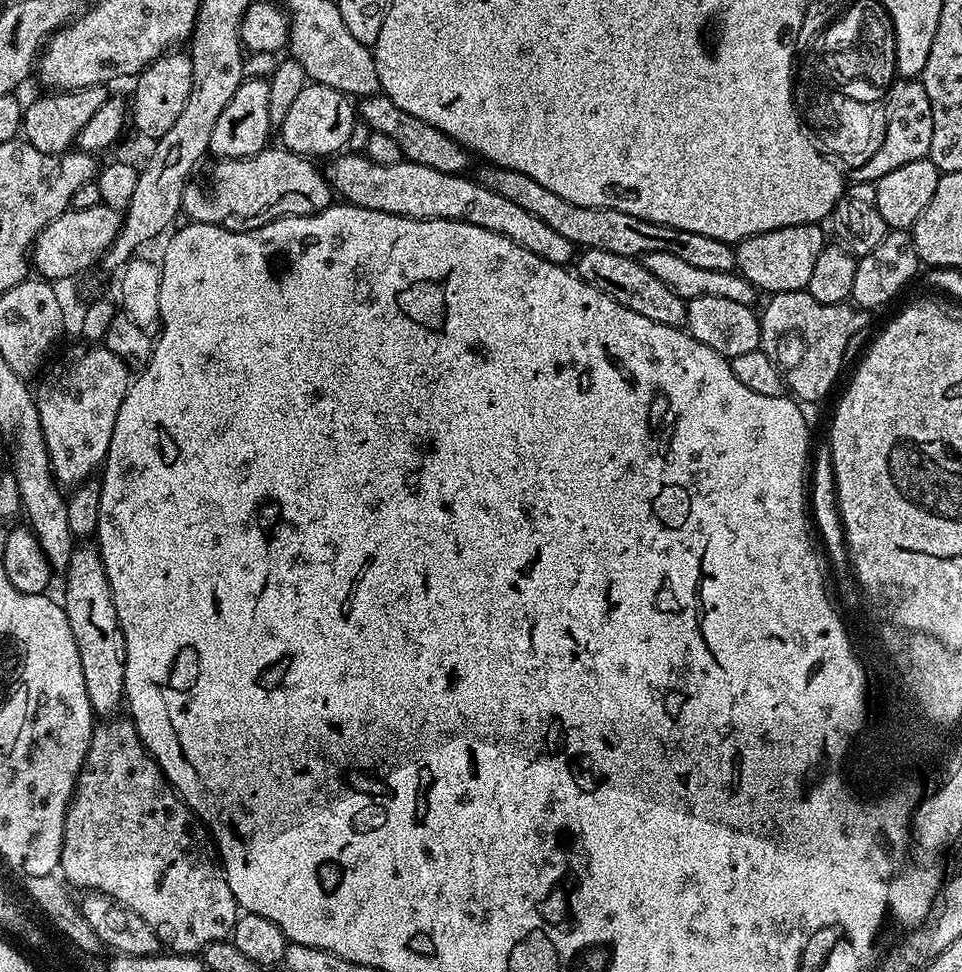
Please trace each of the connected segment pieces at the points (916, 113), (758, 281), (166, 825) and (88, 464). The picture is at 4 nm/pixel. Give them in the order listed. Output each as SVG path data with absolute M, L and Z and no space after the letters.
M900 78L886 93L886 132L877 153L868 161L851 169L850 176L856 182L875 182L886 178L886 174L906 166L906 162L925 159L930 150L930 138L934 138L934 110L930 110L930 98L920 78Z
M799 224L770 230L766 234L754 234L735 245L736 268L740 275L747 278L761 293L803 292L810 282L810 274L814 274L814 262L818 262L818 254L822 254L822 250L826 247L822 229L820 224Z
M108 718L93 727L92 741L80 771L80 777L76 779L76 789L72 791L72 800L68 804L68 813L64 819L64 841L62 842L59 871L73 889L101 892L110 899L117 900L119 904L124 904L130 910L134 910L134 914L142 914L142 918L146 918L146 922L158 926L160 942L165 949L176 954L203 953L204 948L210 946L210 942L229 939L232 935L232 927L236 924L238 905L230 890L230 882L226 882L224 865L220 863L216 845L204 821L192 811L192 807L174 791L164 777L162 770L156 765L156 760L146 750L136 725L132 723L131 719L120 719Z
M100 342L79 343L66 349L64 357L43 373L44 381L34 392L52 472L61 486L82 484L95 468L97 471L103 465L110 450L114 422L118 422L118 410L130 383L130 369L118 354L110 354Z

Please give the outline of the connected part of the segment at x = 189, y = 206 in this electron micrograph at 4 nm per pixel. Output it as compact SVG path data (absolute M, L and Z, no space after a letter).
M269 146L253 156L218 160L208 158L188 177L182 194L182 212L189 221L197 224L213 224L231 232L249 232L266 226L283 216L310 216L332 207L334 193L328 177L315 168L307 156L299 156L283 146Z

